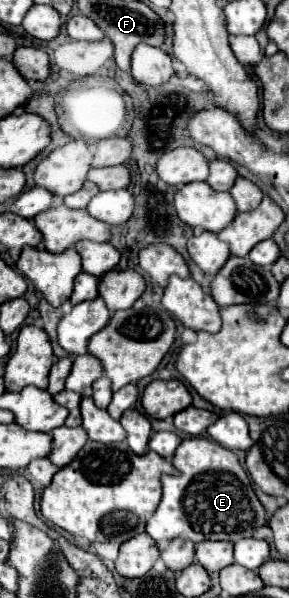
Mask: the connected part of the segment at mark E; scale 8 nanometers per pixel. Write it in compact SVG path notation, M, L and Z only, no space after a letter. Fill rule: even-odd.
M198 437L184 439L174 453L172 465L180 473L178 473L178 477L162 475L162 479L160 479L162 481L162 501L145 527L146 532L156 542L182 537L195 544L200 541L232 541L234 543L238 539L252 537L254 531L266 523L262 505L260 505L256 493L252 491L250 479L248 479L246 471L242 469L238 457L230 449L224 449L216 441L210 441L210 439L198 439Z

